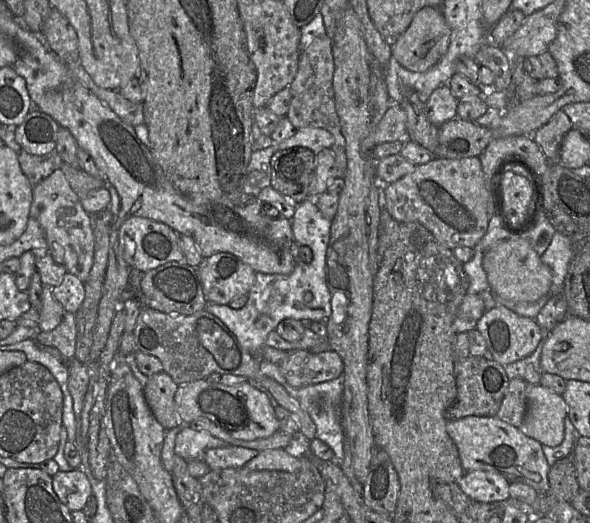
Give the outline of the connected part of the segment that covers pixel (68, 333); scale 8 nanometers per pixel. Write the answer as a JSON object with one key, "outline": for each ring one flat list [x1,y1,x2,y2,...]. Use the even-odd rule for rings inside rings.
{"outline":[[65,313,62,322,53,330,38,332,36,340,42,347,56,348,64,360,75,358,77,329,75,314]]}

